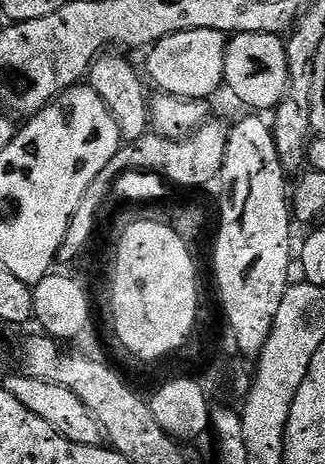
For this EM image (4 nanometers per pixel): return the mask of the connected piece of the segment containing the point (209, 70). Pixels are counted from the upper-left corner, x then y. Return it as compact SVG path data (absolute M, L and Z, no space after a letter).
M194 30L193 32L177 32L173 36L165 36L161 41L146 51L147 74L146 77L156 82L162 93L171 95L172 98L202 98L210 99L210 94L215 94L224 85L225 52L227 51L228 35L212 30Z

